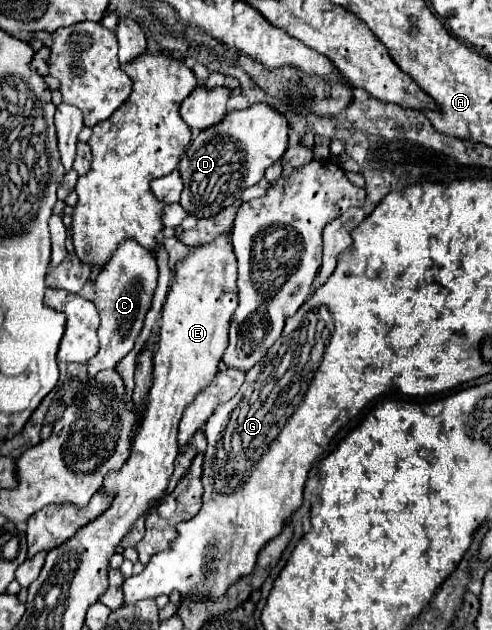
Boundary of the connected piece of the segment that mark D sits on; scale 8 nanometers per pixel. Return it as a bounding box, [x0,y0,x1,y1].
[178,103,288,219]

